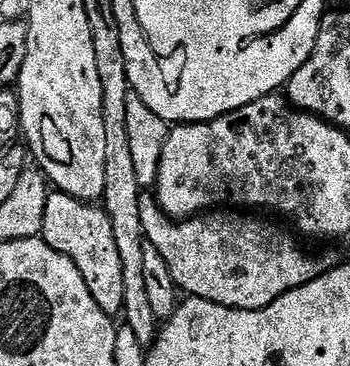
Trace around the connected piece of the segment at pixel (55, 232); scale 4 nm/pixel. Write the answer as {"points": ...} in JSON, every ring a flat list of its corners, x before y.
{"points":[[50,193,47,212,43,212,43,228,40,237,47,245,67,256,79,268,91,296,111,316,123,311,123,263,119,261,119,247,115,244,115,232,111,232,111,220,100,205,81,202,70,194]]}

